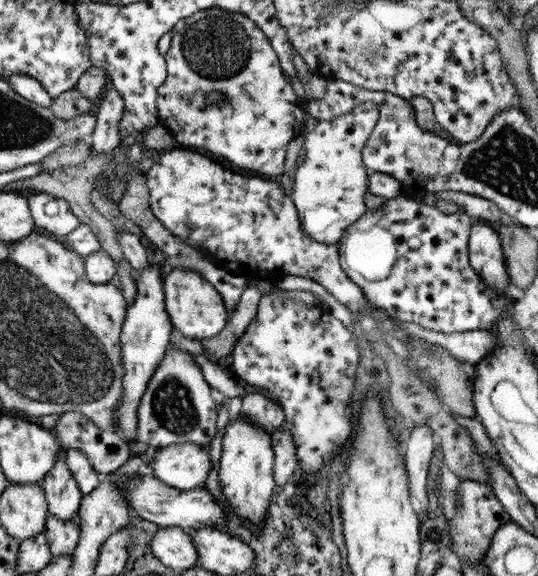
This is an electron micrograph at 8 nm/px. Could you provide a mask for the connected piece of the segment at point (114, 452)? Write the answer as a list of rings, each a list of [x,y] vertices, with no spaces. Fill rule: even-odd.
[[[63,412],[61,418],[55,423],[50,431],[53,432],[58,445],[66,453],[69,449],[79,449],[83,451],[93,465],[95,471],[99,473],[100,481],[105,477],[119,470],[130,461],[130,445],[123,440],[113,429],[97,427],[90,419],[87,419],[81,412]]]

